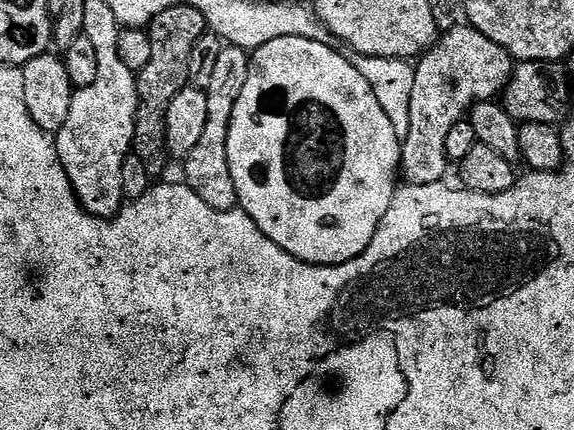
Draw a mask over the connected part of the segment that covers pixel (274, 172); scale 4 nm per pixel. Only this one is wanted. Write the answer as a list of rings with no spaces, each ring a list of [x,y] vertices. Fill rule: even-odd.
[[[276,38],[276,42],[268,42],[264,46],[253,49],[250,58],[248,78],[244,81],[244,90],[236,102],[236,110],[232,110],[232,126],[228,130],[228,170],[232,170],[232,182],[236,182],[238,207],[288,254],[306,264],[343,264],[368,250],[368,242],[376,234],[380,222],[384,222],[384,214],[388,214],[388,206],[392,206],[392,198],[396,185],[400,180],[402,163],[402,141],[396,138],[396,130],[392,130],[392,122],[388,122],[388,114],[384,114],[380,102],[376,102],[376,94],[372,94],[372,86],[356,70],[349,59],[345,60],[330,44],[321,44],[319,40],[300,38]]]

